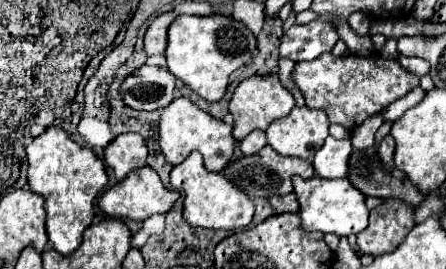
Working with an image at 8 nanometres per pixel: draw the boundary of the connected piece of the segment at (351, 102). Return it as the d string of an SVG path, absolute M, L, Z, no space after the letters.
M331 53L313 61L297 63L293 69L293 81L301 89L309 109L323 109L331 123L339 123L349 131L419 85L419 77L403 69L395 59L383 59L381 55L333 57Z

